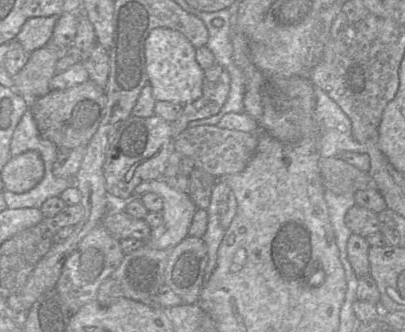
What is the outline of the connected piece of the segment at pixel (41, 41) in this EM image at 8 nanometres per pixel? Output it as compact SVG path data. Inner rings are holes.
M60 15L28 19L16 36L16 40L29 54L44 47L50 40Z

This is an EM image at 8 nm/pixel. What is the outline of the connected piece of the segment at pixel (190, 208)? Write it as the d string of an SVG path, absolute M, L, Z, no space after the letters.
M165 178L147 180L134 190L134 197L146 192L158 194L163 200L163 221L152 229L145 241L157 250L171 250L188 236L188 230L197 207L186 192L171 188Z

